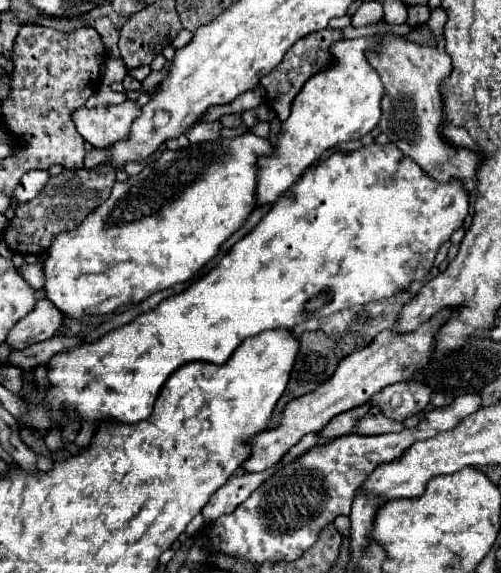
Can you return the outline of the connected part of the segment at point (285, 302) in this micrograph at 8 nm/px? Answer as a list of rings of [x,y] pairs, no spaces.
[[[371,143],[367,147],[361,147],[357,151],[349,151],[349,153],[333,153],[331,157],[327,157],[325,161],[321,161],[319,165],[307,169],[307,173],[301,177],[301,181],[297,185],[293,185],[273,207],[271,211],[257,223],[257,227],[253,231],[249,231],[241,241],[237,241],[231,251],[217,263],[217,267],[213,267],[203,279],[199,279],[197,283],[193,283],[189,289],[185,289],[179,295],[173,295],[169,299],[163,299],[155,309],[141,313],[135,321],[131,321],[129,325],[123,325],[111,333],[107,333],[105,337],[101,337],[99,341],[87,345],[81,343],[79,347],[75,347],[73,351],[65,351],[67,355],[57,355],[57,359],[49,361],[49,391],[45,395],[35,395],[33,401],[29,401],[29,415],[25,415],[23,419],[19,419],[19,423],[25,423],[33,429],[37,429],[39,433],[47,433],[53,419],[63,425],[61,421],[61,409],[69,411],[71,417],[79,419],[79,415],[83,419],[89,421],[119,421],[119,423],[137,423],[141,419],[147,419],[151,415],[153,403],[157,399],[159,389],[163,387],[163,383],[167,381],[167,377],[179,369],[181,365],[189,363],[189,361],[209,361],[209,363],[225,363],[231,353],[239,347],[239,343],[247,337],[259,335],[261,331],[267,329],[295,329],[297,325],[305,323],[309,317],[327,317],[331,313],[337,313],[341,309],[353,307],[353,305],[361,305],[361,303],[369,303],[369,301],[379,301],[379,299],[387,299],[393,297],[395,293],[407,291],[411,287],[413,281],[421,281],[425,279],[425,275],[429,273],[429,269],[433,267],[433,259],[439,251],[439,247],[449,241],[451,233],[457,231],[463,225],[463,219],[469,213],[469,195],[463,189],[461,183],[439,183],[435,179],[431,179],[429,175],[425,175],[425,171],[413,161],[409,159],[405,153],[401,153],[401,149],[397,149],[397,145],[387,143],[387,145],[379,145],[379,143]]]

